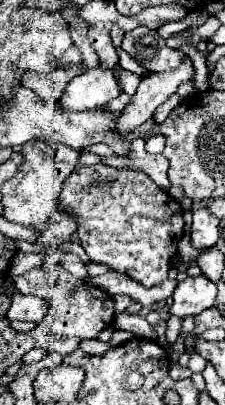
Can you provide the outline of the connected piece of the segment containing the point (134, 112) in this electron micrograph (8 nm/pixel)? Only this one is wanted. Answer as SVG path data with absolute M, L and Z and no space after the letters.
M184 57L184 63L178 69L154 73L140 81L138 91L134 95L134 101L122 111L122 115L116 119L118 131L122 135L128 135L136 127L140 127L144 121L148 121L158 105L162 105L182 83L194 81L194 65L190 57Z

